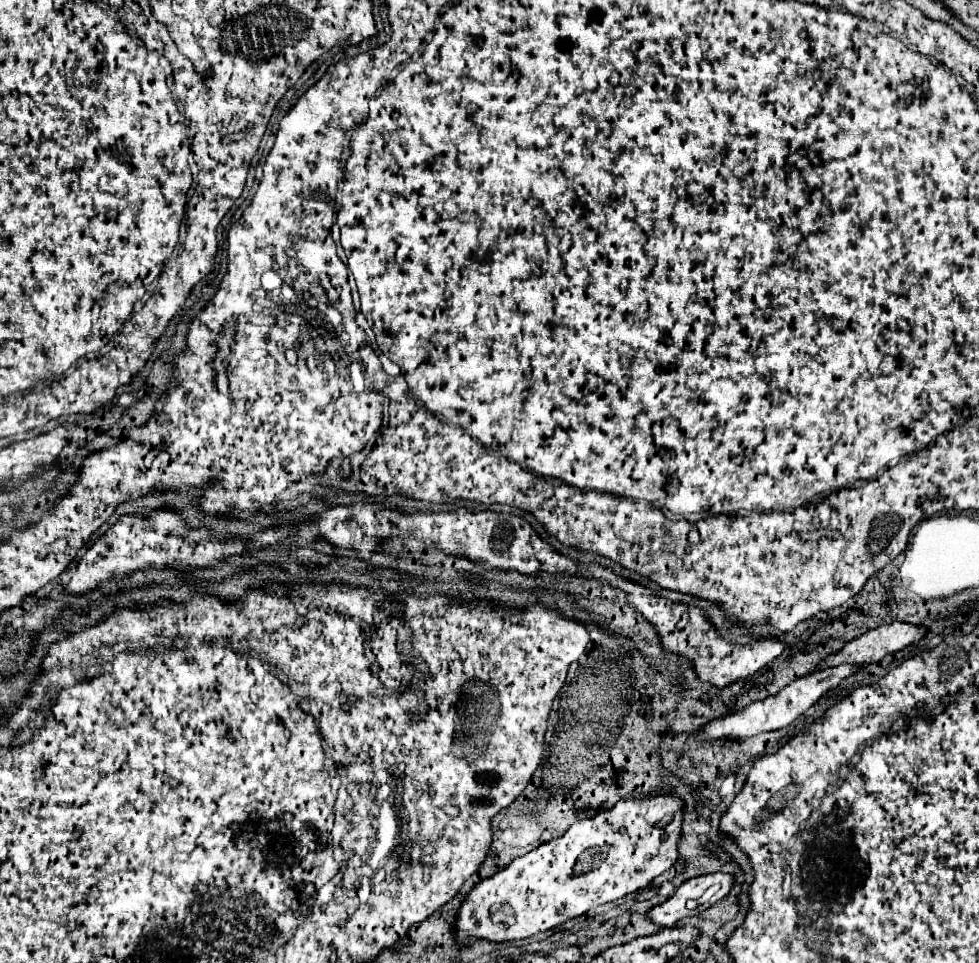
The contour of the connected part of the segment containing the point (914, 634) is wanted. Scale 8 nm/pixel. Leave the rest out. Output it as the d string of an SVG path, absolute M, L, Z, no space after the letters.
M893 622L889 626L883 624L847 642L839 652L829 654L825 660L821 660L817 668L823 670L839 664L859 664L859 666L873 664L885 658L887 654L903 650L911 642L919 640L923 634L925 634L923 626L911 626L905 622Z

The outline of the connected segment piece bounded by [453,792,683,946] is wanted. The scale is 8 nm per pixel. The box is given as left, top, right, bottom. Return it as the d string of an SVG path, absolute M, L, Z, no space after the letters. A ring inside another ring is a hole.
M655 792L647 798L635 798L635 800L619 800L613 810L597 814L593 818L575 822L561 838L555 838L547 844L541 844L533 852L515 858L511 864L507 864L501 872L483 878L479 884L473 886L473 890L465 896L461 908L455 914L455 942L459 946L471 946L475 940L489 940L489 942L509 942L509 940L523 940L533 934L545 932L549 928L561 926L571 918L583 916L589 908L607 904L613 900L623 898L625 894L631 894L639 888L645 888L655 876L669 870L675 860L679 858L677 842L681 838L681 814L683 814L683 802L673 794L661 794ZM587 848L601 848L603 858L601 864L595 870L589 870L587 874L581 874L577 878L571 878L573 866L581 852Z

